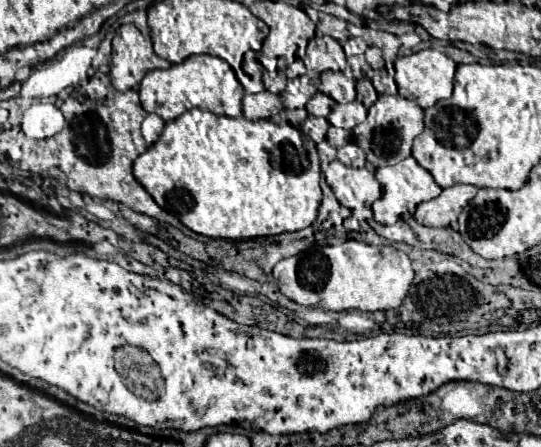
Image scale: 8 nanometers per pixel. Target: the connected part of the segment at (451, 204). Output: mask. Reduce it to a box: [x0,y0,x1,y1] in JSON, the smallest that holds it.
[414,184,478,226]

